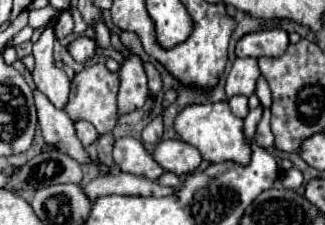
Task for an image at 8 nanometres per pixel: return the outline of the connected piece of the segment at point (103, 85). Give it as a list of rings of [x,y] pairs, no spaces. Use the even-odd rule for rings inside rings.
[[[105,63],[89,65],[81,73],[75,75],[71,81],[71,95],[69,103],[65,107],[67,115],[77,121],[77,119],[87,119],[89,123],[95,125],[97,133],[111,133],[115,123],[117,123],[117,91],[119,91],[119,73],[113,73],[105,67]]]

